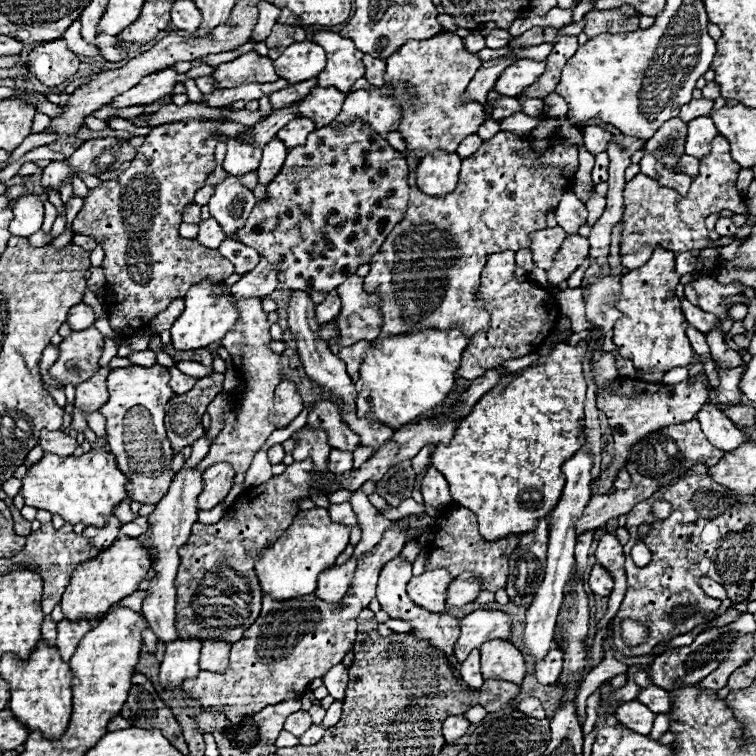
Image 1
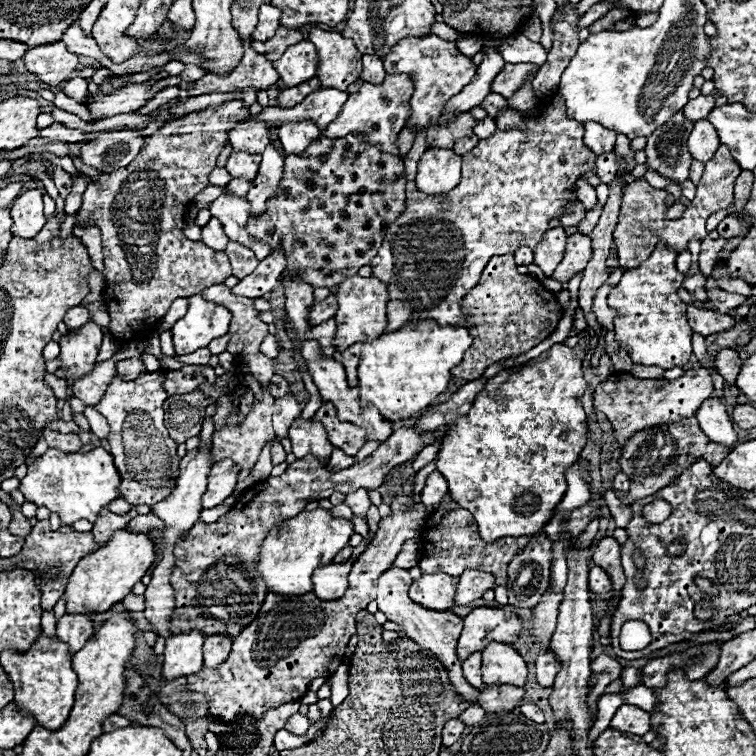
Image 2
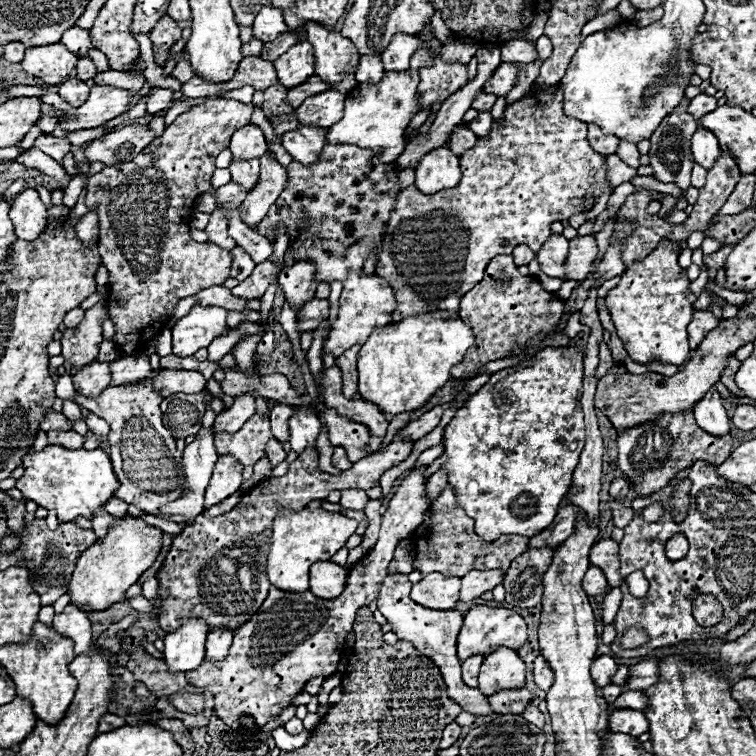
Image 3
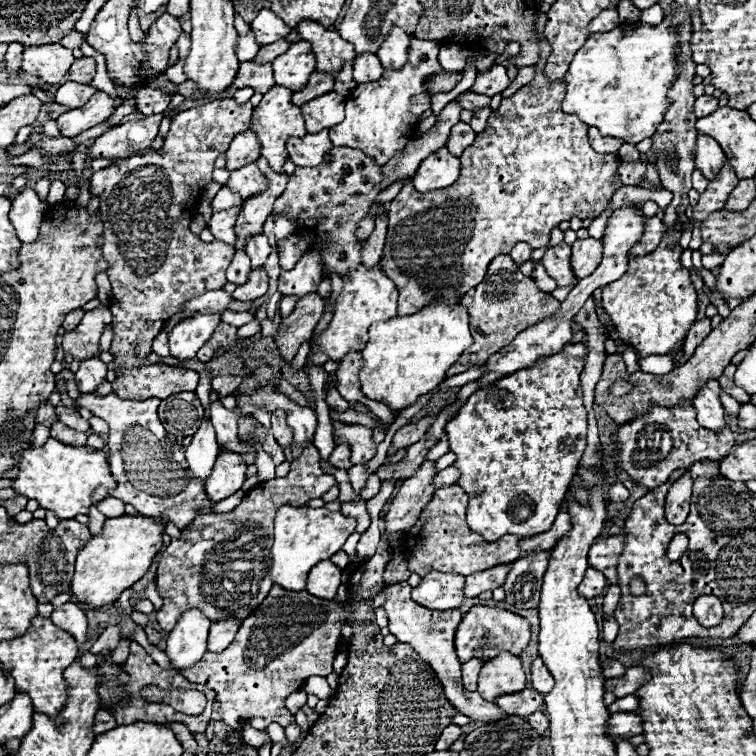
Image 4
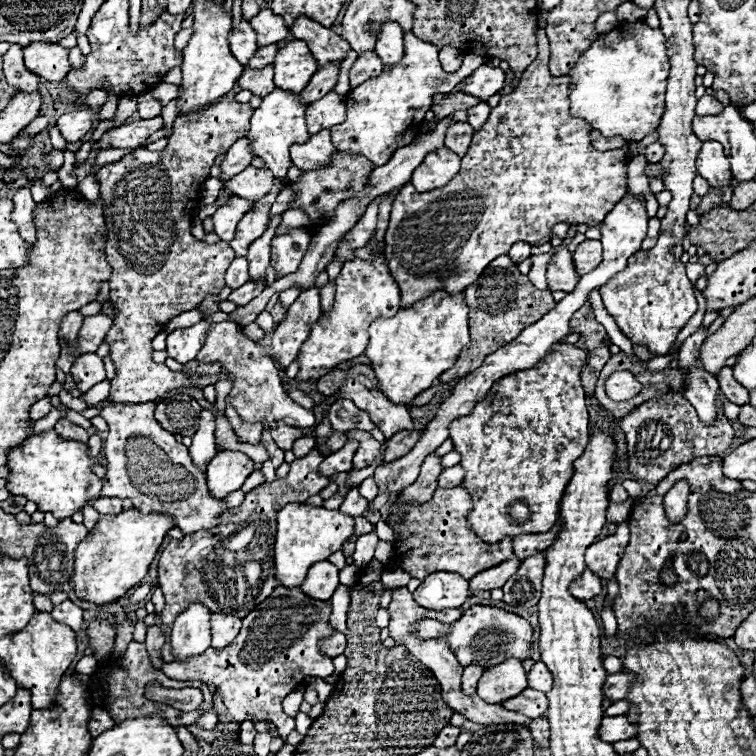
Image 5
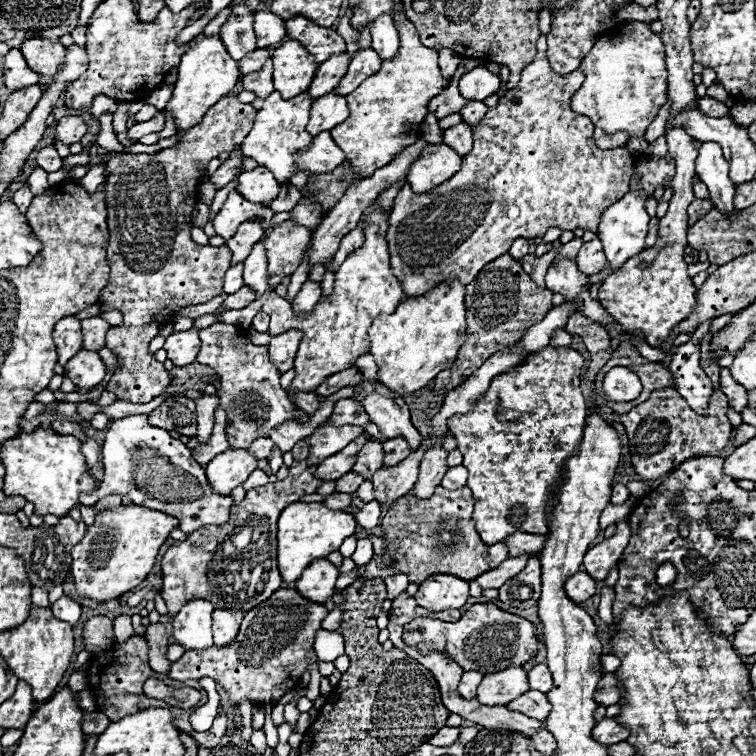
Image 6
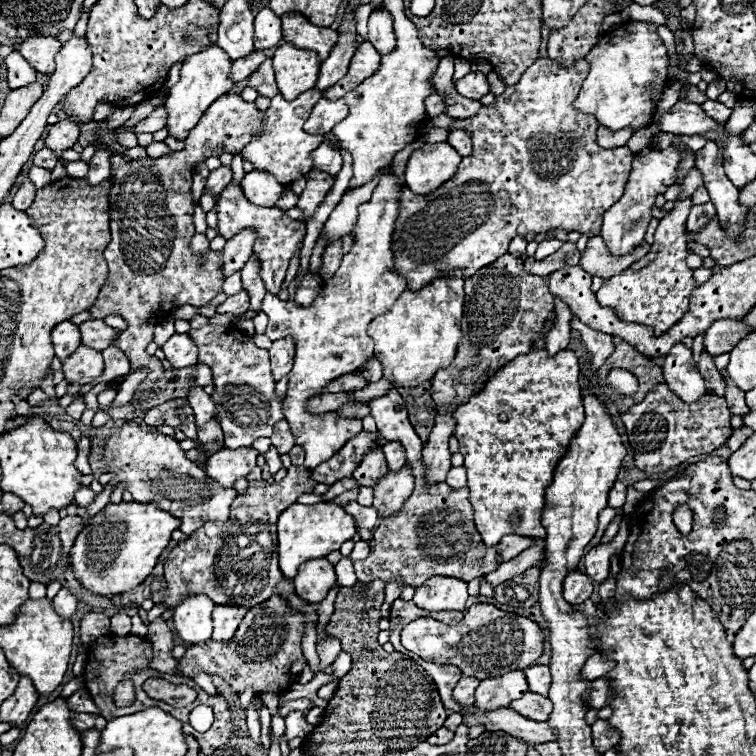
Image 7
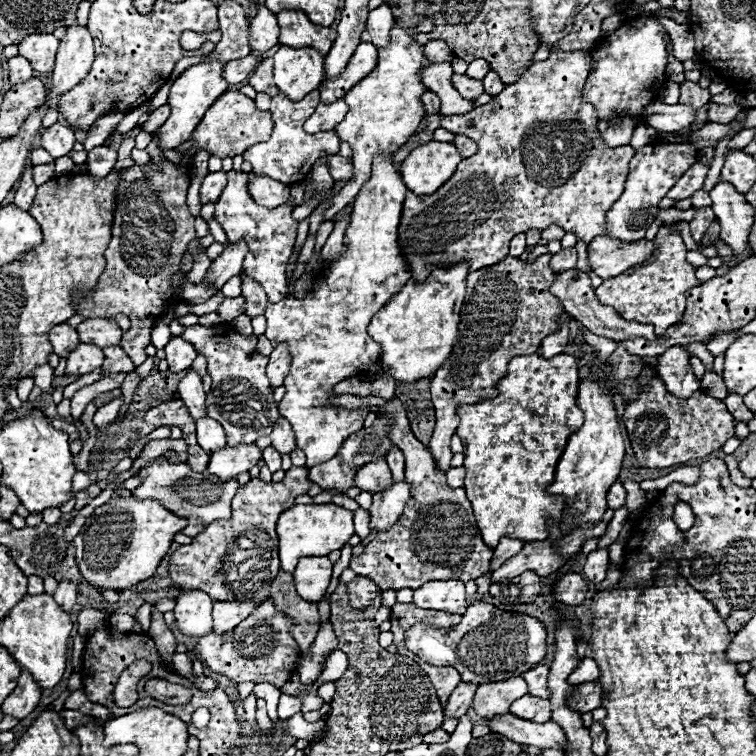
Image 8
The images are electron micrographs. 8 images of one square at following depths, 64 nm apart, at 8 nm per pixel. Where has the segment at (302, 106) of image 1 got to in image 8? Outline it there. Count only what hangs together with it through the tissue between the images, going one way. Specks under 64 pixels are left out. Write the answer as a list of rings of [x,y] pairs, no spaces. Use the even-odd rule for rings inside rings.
[[[336,100],[332,104],[320,102],[316,106],[316,112],[304,122],[304,130],[308,134],[318,134],[318,132],[334,130],[338,126],[338,122],[342,122],[346,112],[348,112],[348,106],[346,106],[344,100]]]

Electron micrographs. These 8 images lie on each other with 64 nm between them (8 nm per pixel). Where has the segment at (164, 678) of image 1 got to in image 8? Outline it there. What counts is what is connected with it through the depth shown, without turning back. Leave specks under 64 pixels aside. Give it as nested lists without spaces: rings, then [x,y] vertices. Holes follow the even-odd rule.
[[[202,590],[182,592],[176,598],[176,624],[182,634],[188,636],[206,636],[212,632],[212,600]]]

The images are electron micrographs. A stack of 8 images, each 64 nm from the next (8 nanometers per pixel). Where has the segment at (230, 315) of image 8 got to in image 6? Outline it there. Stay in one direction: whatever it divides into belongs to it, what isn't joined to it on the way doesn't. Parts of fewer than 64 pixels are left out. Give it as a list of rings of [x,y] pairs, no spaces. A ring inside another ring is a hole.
[[[242,286],[238,292],[226,296],[226,300],[222,302],[220,310],[224,310],[224,308],[226,308],[226,310],[242,310],[242,308],[246,308],[254,298],[256,298],[256,294],[254,294],[248,286]]]

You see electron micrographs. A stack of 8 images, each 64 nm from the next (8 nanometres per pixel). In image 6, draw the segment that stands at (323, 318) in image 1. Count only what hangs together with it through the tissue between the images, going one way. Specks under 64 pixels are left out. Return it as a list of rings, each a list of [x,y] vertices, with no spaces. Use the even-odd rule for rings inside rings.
[[[306,280],[304,286],[300,288],[300,292],[296,294],[296,298],[292,300],[292,308],[294,308],[296,312],[310,312],[310,310],[314,310],[314,306],[318,304],[320,296],[322,296],[320,282]],[[288,330],[288,332],[272,338],[272,342],[268,346],[270,362],[278,368],[280,374],[284,374],[292,368],[300,338],[302,338],[302,332],[298,332],[298,330]]]

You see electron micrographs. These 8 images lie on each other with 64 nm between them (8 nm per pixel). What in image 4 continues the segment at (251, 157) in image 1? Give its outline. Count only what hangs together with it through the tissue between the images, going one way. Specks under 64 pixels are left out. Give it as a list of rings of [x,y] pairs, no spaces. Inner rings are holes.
[[[248,164],[248,166],[242,166],[238,170],[234,170],[226,182],[226,186],[236,192],[240,198],[248,200],[256,194],[260,194],[262,190],[266,190],[268,186],[268,178],[256,168],[256,164]]]

